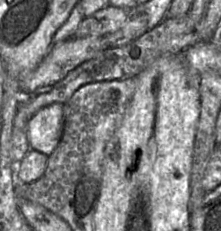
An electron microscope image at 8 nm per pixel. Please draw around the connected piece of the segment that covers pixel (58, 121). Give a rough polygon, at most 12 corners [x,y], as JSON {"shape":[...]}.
{"shape":[[63,105],[27,122],[29,148],[49,156],[60,142]]}

